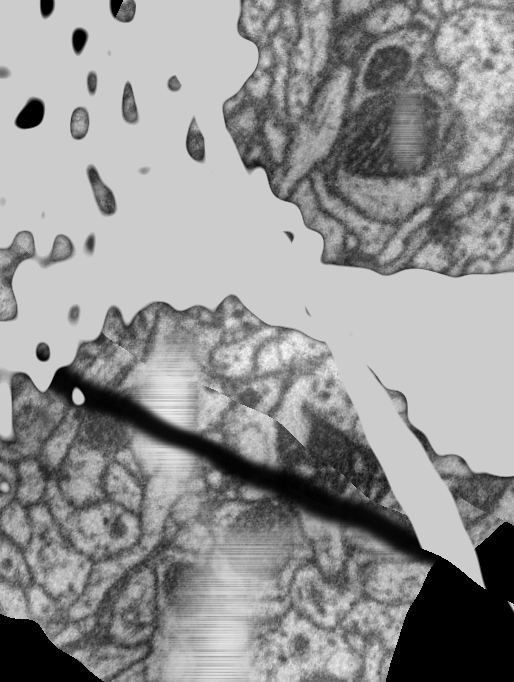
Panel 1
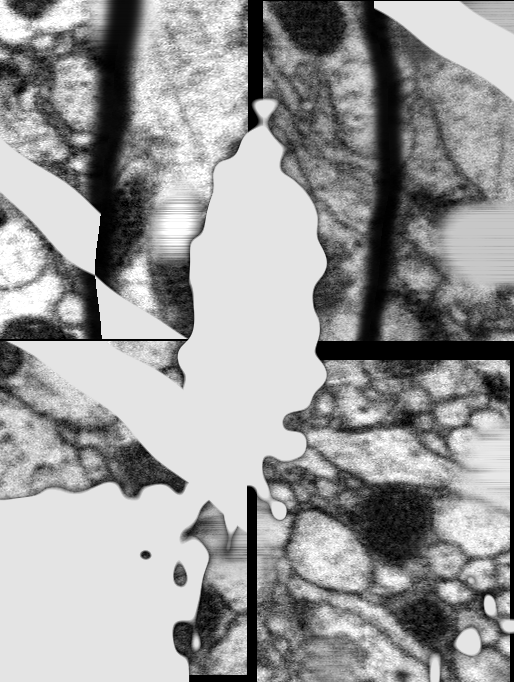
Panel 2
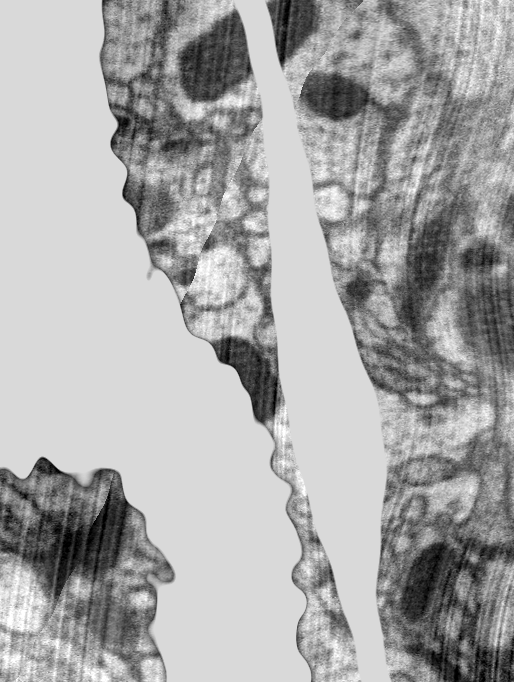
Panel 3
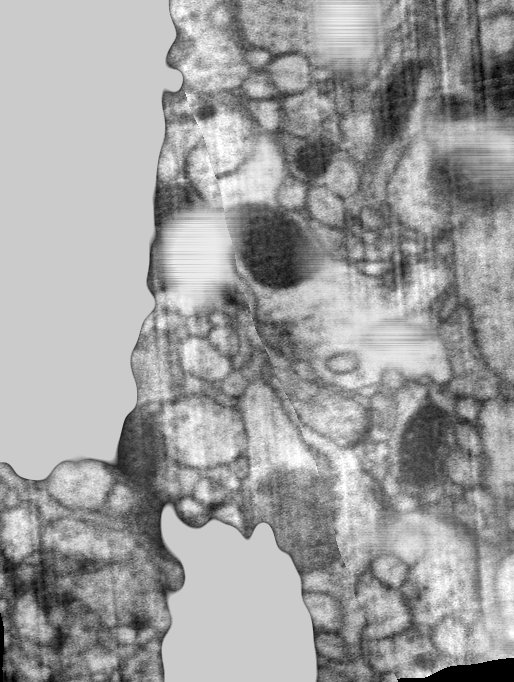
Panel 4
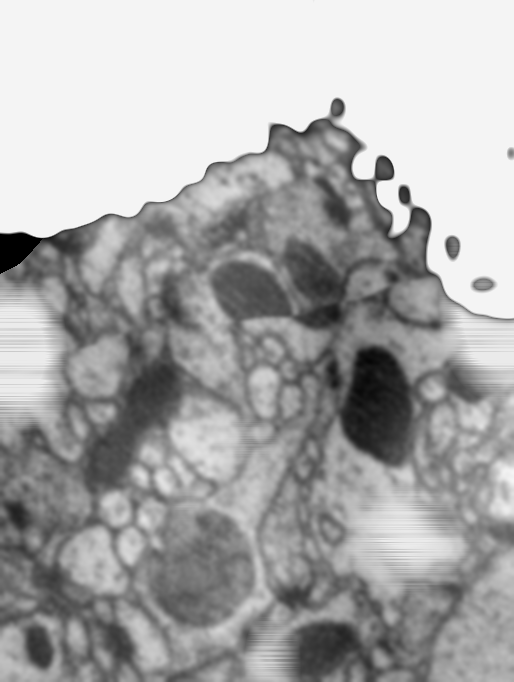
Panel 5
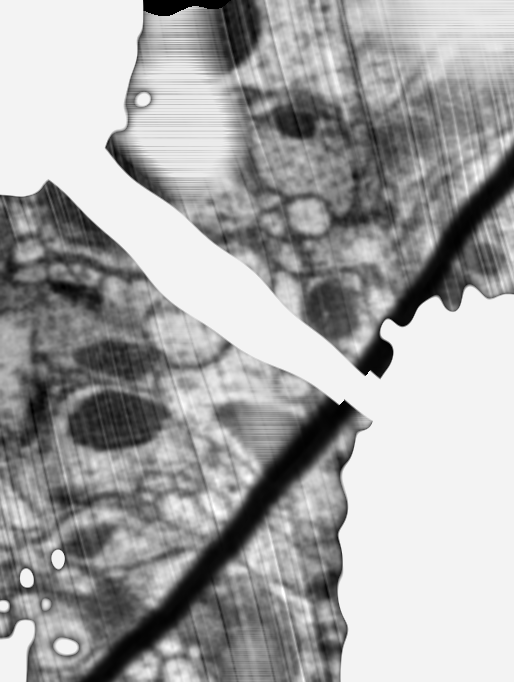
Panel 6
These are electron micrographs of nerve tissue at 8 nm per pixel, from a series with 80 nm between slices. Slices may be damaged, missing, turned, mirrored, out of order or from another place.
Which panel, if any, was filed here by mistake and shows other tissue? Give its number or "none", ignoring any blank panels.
1

